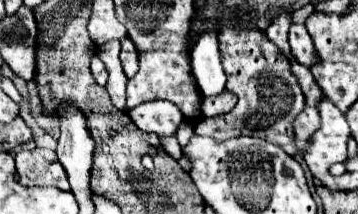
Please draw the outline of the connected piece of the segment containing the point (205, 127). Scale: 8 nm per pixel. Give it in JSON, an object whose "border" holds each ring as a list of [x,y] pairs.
{"border":[[[223,26],[221,30],[221,56],[227,72],[227,90],[233,92],[239,102],[225,114],[215,118],[201,118],[195,124],[195,134],[211,136],[215,140],[253,136],[269,140],[281,146],[291,156],[297,154],[293,122],[305,108],[305,96],[289,72],[289,60],[281,56],[281,50],[259,28],[243,30],[235,26]]]}

